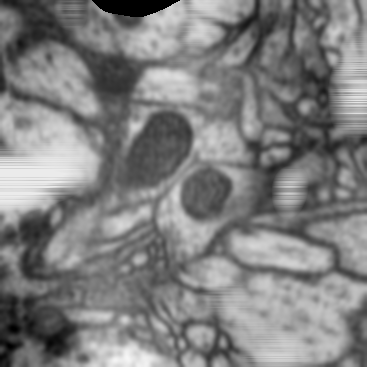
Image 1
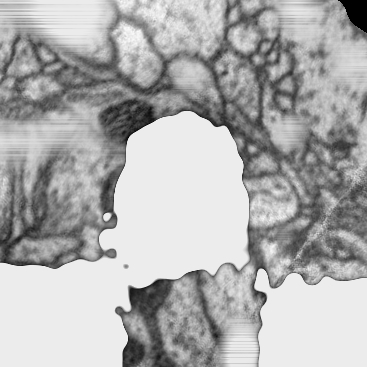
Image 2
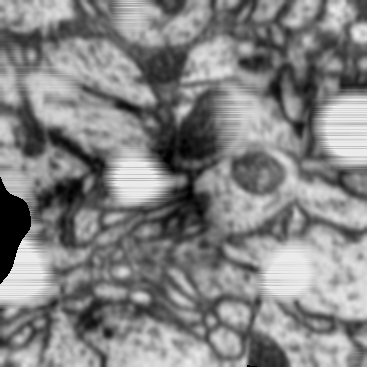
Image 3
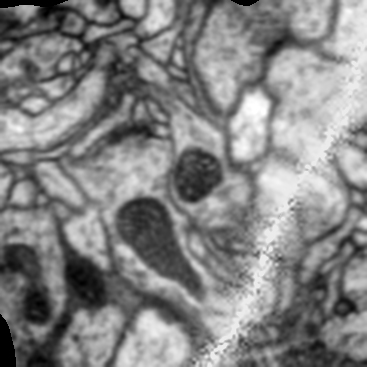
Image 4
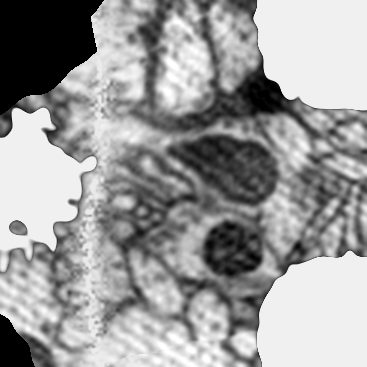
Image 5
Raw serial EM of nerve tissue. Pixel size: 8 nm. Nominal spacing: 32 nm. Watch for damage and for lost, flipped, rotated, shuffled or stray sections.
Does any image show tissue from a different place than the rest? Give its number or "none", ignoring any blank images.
none

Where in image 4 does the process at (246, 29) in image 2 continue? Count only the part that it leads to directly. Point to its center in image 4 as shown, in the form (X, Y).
(356, 167)

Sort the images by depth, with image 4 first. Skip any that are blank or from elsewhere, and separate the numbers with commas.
4, 2, 5, 1, 3

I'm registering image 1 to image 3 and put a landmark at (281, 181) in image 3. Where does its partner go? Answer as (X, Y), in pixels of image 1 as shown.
(225, 196)

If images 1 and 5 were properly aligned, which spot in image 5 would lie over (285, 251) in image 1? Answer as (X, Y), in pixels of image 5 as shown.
(214, 333)

